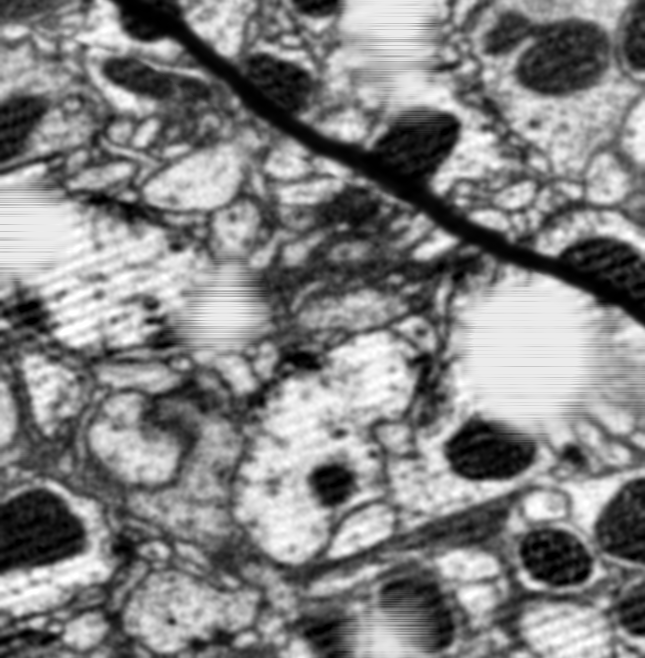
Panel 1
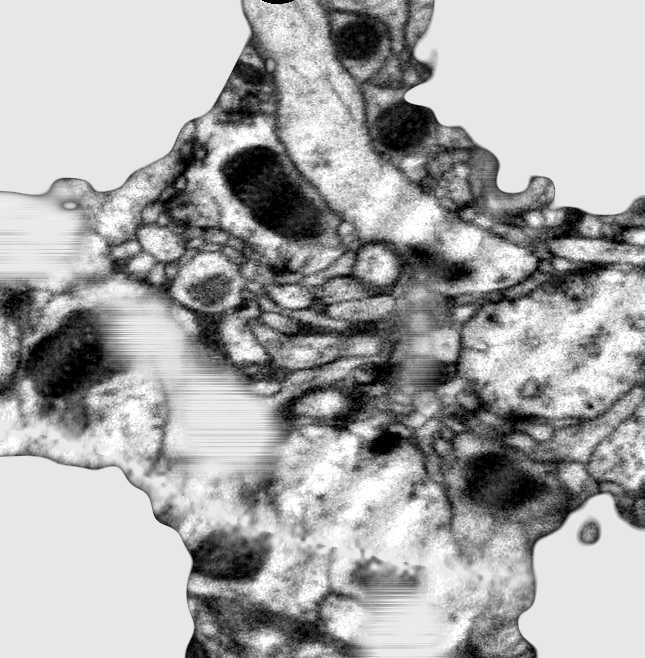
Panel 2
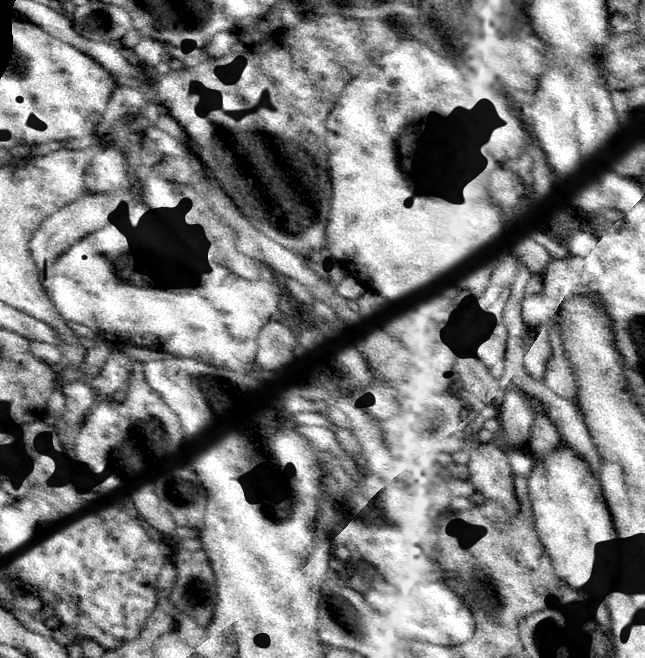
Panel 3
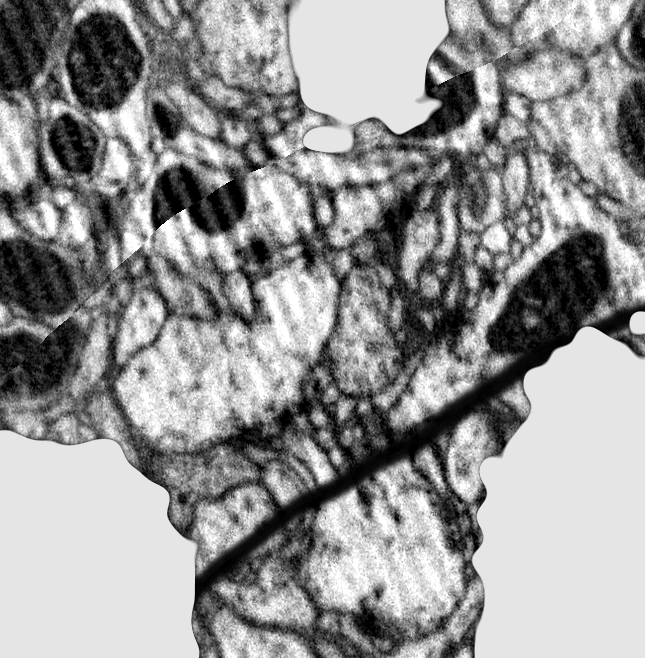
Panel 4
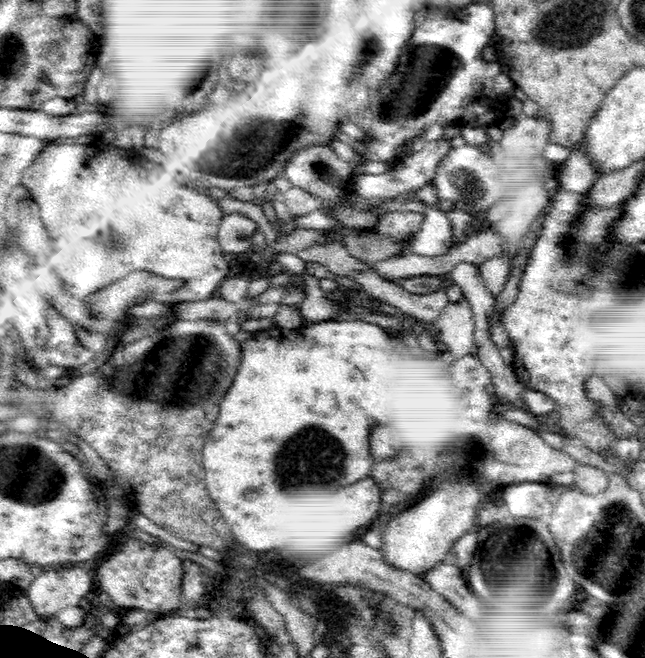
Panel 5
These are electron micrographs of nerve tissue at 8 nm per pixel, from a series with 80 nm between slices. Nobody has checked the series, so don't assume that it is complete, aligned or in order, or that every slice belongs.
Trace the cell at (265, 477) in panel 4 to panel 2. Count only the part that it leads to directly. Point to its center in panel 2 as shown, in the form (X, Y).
(575, 443)

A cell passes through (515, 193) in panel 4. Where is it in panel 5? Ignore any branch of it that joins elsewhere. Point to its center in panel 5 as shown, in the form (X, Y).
(525, 140)

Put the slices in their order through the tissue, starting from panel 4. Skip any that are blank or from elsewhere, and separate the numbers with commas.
4, 1, 2, 5, 3

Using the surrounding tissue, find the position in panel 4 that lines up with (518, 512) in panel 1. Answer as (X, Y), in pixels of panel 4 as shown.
(119, 182)

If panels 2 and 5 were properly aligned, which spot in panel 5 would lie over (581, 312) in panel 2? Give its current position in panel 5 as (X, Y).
(114, 192)

